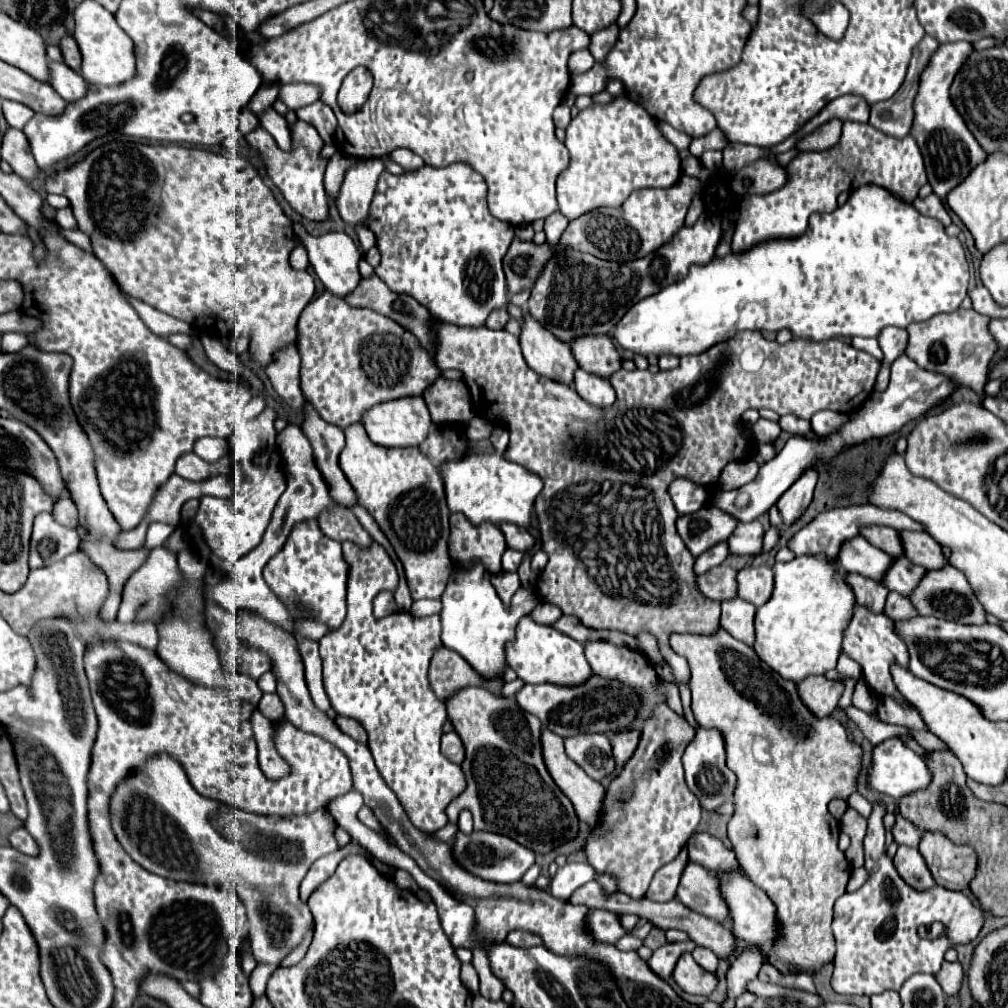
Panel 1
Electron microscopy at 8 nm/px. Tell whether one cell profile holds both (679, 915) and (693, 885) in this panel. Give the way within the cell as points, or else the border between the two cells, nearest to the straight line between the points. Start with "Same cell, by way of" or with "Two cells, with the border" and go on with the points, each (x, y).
Two cells, with the border (676, 897), (687, 908), (729, 926)

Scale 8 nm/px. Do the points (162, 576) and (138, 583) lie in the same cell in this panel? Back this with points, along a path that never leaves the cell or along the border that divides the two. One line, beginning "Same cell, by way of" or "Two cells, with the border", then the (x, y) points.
Same cell, by way of (150, 582)

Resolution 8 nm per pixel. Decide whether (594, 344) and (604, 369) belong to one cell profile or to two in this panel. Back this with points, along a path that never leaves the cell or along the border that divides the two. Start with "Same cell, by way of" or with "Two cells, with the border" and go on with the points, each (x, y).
Same cell, by way of (598, 356)

